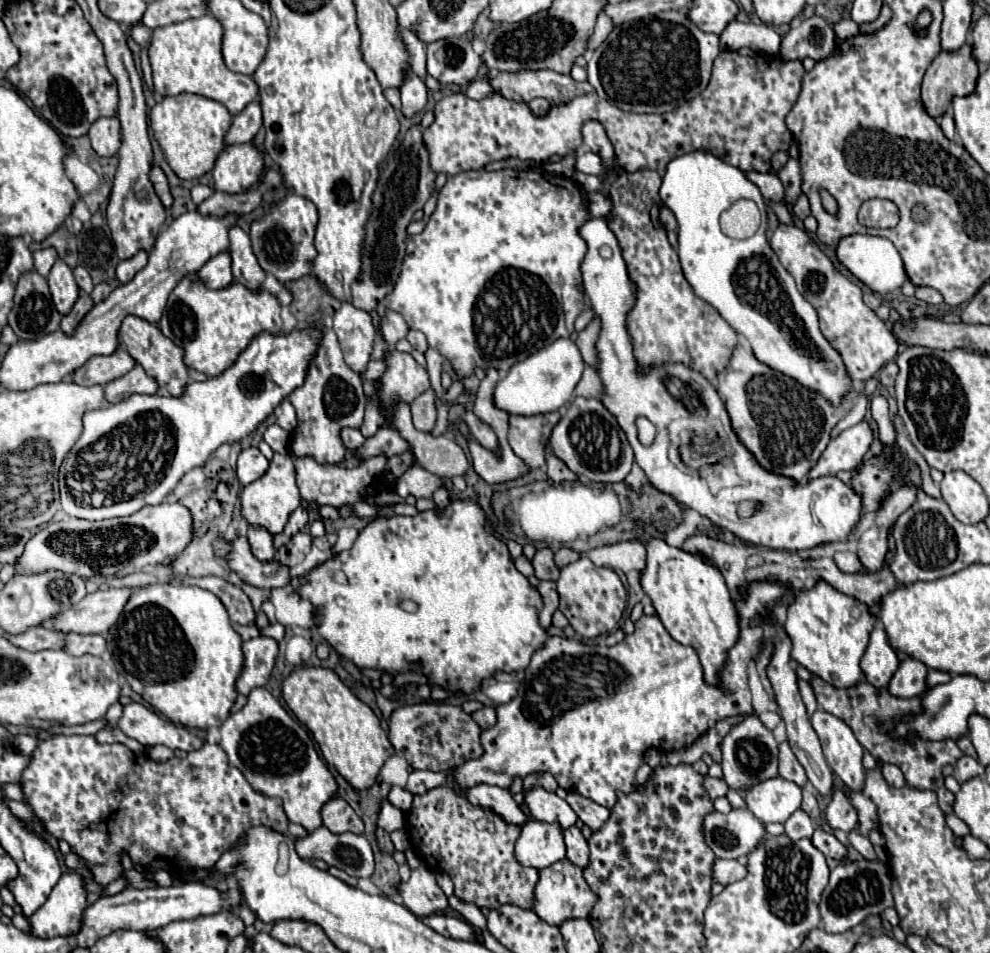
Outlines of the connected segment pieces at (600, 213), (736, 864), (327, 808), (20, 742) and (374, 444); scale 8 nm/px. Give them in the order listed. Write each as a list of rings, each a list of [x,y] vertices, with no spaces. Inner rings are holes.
[[[588,193],[588,209],[590,209],[592,217],[606,219],[612,211],[612,201],[610,201],[610,197],[606,197],[602,193]]]
[[[716,859],[712,865],[712,881],[720,885],[734,883],[744,877],[744,863],[738,859]]]
[[[332,797],[322,807],[322,825],[332,833],[364,833],[362,819],[354,813],[354,809],[340,797]]]
[[[17,735],[14,738],[14,747],[24,755],[30,755],[38,745],[38,739],[31,735]]]
[[[380,427],[376,431],[376,435],[368,437],[364,441],[364,445],[360,445],[356,449],[356,457],[360,461],[366,461],[376,455],[384,455],[386,459],[390,459],[390,457],[406,453],[406,451],[408,451],[408,443],[404,443],[404,439],[400,437],[398,431],[392,431],[388,427]]]

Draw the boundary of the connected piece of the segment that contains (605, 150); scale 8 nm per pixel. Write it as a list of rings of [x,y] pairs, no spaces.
[[[596,119],[584,121],[584,125],[582,125],[582,141],[590,151],[602,155],[602,159],[604,159],[604,163],[608,167],[614,165],[614,147],[612,147],[604,127],[600,125],[600,121],[596,121]]]

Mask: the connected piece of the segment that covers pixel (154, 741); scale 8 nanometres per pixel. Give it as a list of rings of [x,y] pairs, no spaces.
[[[130,703],[124,707],[122,717],[118,719],[118,729],[148,747],[166,745],[170,749],[194,751],[200,743],[204,743],[204,739],[192,735],[186,727],[174,725],[140,703]]]

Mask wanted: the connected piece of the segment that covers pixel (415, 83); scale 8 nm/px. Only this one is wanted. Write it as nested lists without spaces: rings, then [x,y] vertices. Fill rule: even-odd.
[[[408,73],[404,85],[400,87],[400,95],[402,95],[402,115],[406,119],[418,115],[428,101],[428,89],[414,73]]]

